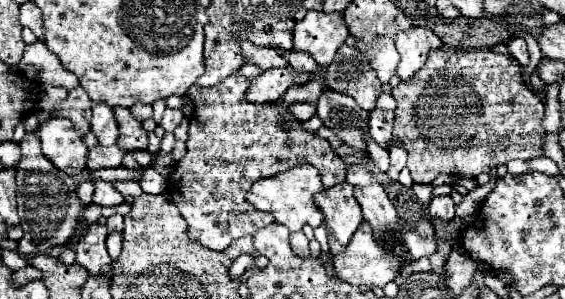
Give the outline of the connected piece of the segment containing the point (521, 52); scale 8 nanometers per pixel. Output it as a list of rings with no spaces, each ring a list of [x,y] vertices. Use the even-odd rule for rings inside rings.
[[[514,36],[506,46],[508,46],[510,56],[514,56],[520,62],[520,66],[526,66],[528,64],[528,48],[526,48],[526,40],[524,38]]]

